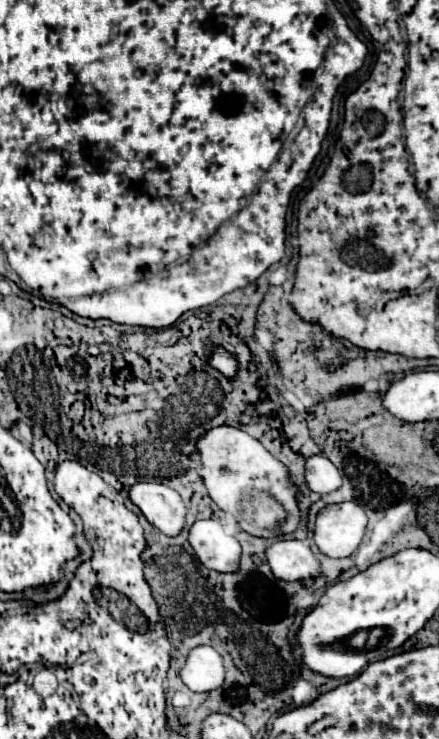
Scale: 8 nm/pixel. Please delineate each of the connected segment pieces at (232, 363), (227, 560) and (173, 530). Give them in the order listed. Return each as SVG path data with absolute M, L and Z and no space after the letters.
M216 349L214 351L214 355L210 357L210 365L214 367L214 369L218 369L218 371L222 371L224 375L228 375L228 377L232 377L234 373L236 373L236 359L234 359L234 355L230 355L230 353L226 353L224 349Z
M196 519L190 527L188 543L204 567L220 573L238 569L240 545L218 521Z
M142 481L130 487L130 499L162 533L178 535L182 531L186 507L174 489L156 481Z

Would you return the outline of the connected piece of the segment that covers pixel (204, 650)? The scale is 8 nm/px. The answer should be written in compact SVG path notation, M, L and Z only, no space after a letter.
M194 647L180 669L180 677L192 691L212 691L224 681L222 657L212 647Z

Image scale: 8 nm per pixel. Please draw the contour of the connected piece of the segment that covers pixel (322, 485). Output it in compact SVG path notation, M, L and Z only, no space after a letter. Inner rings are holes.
M322 453L306 459L304 479L306 479L306 487L320 495L330 493L342 485L340 471Z

